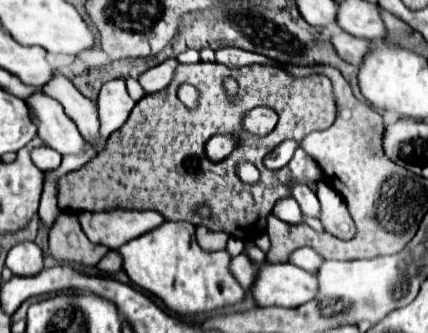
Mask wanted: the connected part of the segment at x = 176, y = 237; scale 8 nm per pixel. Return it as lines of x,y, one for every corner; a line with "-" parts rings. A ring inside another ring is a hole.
163,222
161,226
153,228
151,232
123,244
117,248
117,252
121,254
123,258
123,270
127,272
129,280
155,294
157,298
161,298
161,302
177,312
177,314
197,314
197,312
205,312
205,310
215,310
215,308
223,308
227,304
235,304
239,300
243,300
243,288
239,286
239,282
231,276
229,272
229,260
231,256
225,252
225,250
219,250
219,252
203,252
199,246
197,246
197,240
195,240
195,226
187,224
187,222

